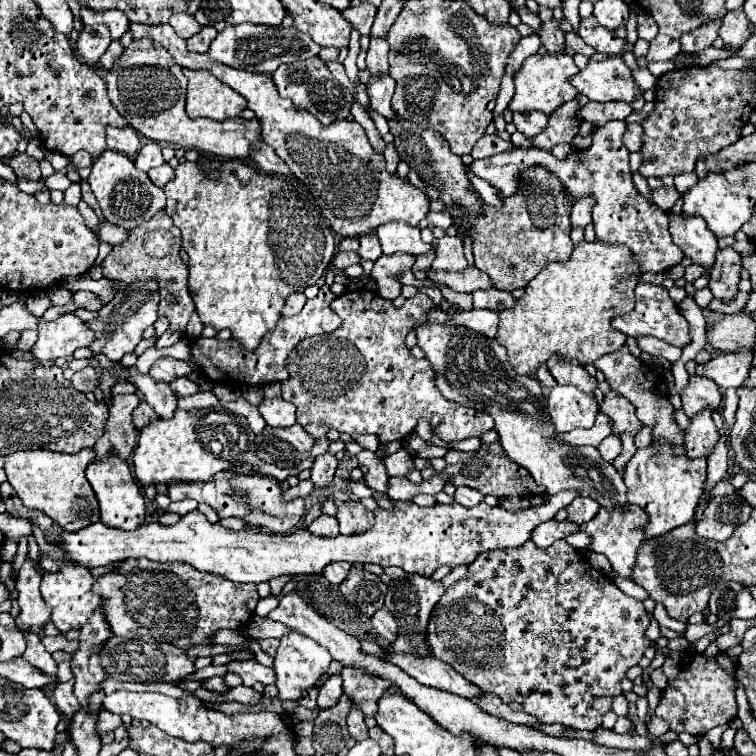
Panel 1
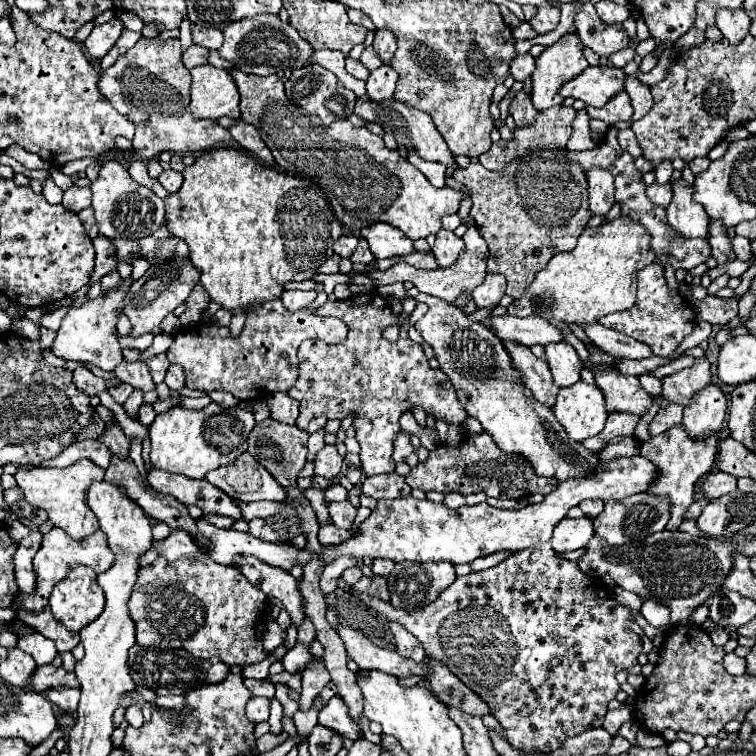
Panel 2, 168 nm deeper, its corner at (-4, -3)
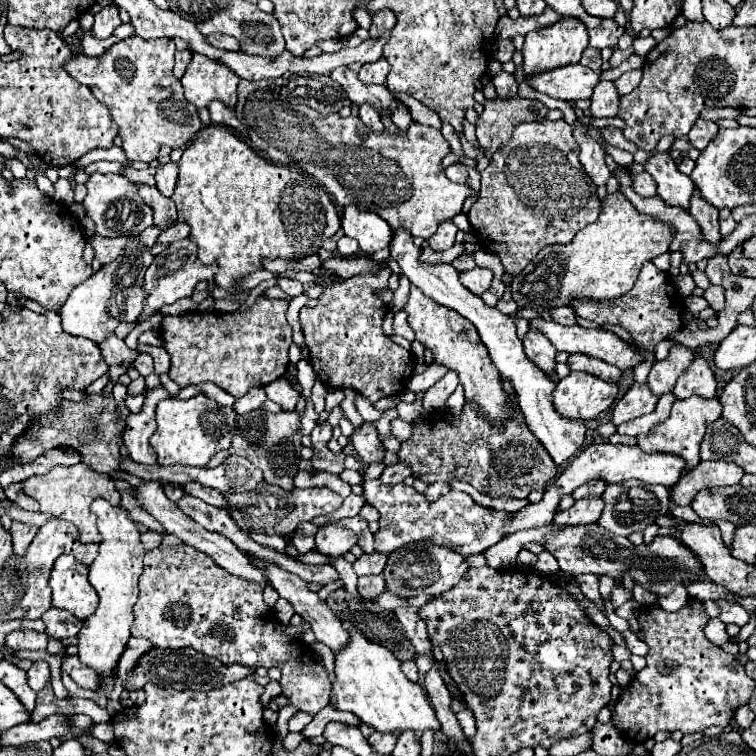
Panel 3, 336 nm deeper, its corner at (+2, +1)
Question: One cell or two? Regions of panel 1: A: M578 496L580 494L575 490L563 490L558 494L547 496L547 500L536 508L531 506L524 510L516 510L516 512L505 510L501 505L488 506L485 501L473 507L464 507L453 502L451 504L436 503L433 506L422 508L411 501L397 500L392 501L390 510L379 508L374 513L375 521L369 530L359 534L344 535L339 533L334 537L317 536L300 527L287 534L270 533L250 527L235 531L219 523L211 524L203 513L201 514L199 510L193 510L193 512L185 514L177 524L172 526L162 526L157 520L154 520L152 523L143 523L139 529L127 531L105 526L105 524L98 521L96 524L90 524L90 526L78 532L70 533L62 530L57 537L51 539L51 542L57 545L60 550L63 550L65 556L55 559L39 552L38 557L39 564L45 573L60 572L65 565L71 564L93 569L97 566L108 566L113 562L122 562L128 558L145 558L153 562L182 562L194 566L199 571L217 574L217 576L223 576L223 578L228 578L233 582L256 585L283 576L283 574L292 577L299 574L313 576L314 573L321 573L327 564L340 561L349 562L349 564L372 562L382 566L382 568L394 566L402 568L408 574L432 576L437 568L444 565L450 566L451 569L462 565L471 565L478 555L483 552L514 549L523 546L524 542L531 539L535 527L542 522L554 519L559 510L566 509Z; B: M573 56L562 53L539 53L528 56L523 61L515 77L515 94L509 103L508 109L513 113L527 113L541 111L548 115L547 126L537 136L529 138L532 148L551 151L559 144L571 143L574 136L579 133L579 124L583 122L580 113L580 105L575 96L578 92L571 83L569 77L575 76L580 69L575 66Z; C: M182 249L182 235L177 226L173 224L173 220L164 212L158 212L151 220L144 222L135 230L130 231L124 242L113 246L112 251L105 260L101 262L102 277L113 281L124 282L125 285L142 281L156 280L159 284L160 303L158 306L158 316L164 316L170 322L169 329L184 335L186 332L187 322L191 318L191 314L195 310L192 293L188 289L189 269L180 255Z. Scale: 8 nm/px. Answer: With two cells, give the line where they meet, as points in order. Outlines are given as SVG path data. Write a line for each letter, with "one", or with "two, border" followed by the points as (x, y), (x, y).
A: one
B: two, border (575, 99), (564, 101), (548, 115)
C: one

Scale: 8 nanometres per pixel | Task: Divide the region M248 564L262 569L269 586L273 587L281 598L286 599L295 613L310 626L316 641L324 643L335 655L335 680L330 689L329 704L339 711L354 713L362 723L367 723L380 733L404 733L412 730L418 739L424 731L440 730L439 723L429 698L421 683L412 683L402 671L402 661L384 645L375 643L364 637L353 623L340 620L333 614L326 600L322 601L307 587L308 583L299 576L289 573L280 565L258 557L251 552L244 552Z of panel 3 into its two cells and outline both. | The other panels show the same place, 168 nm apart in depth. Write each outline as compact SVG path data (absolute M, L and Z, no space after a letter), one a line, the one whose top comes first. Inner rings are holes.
M244 552L248 564L254 565L254 568L262 569L262 574L266 578L269 586L273 587L281 598L286 599L295 613L303 618L303 622L306 622L310 626L311 631L316 637L316 641L324 643L331 649L332 652L341 649L341 646L348 640L347 630L342 626L342 620L333 614L330 606L328 606L326 600L322 601L317 596L317 592L314 592L307 587L308 583L299 578L299 576L289 573L286 569L281 568L280 565L272 563L272 561L265 560L264 558L258 557L256 554L251 552Z
M342 620L348 640L335 655L335 680L330 689L329 704L339 711L354 713L362 723L367 723L380 733L404 733L412 730L418 739L424 731L440 730L429 698L421 683L412 683L402 671L402 661L384 645L364 637L353 623Z

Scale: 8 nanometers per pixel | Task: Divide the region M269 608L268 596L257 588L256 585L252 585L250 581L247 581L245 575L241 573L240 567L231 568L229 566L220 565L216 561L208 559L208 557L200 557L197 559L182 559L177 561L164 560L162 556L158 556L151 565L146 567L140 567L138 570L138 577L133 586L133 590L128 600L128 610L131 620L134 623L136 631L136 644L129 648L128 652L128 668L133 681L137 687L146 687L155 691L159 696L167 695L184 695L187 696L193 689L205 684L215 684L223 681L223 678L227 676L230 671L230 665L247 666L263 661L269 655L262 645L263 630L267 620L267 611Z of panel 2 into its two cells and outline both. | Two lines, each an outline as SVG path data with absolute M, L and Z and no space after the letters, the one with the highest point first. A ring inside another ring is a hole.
M158 556L151 565L140 567L128 600L136 645L183 649L202 659L217 656L227 666L252 665L268 657L261 639L268 608L268 596L247 581L240 567L220 565L200 556L172 563Z
M132 645L128 652L128 668L137 687L146 687L155 691L159 696L184 695L205 684L215 684L223 681L230 671L219 657L202 659L194 657L183 649L161 649Z

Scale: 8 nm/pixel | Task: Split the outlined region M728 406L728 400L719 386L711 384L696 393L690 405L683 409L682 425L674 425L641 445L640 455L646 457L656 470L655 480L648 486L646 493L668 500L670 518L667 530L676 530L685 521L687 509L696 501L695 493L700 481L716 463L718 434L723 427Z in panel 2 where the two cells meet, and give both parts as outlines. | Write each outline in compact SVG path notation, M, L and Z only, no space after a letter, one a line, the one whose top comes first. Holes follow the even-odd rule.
M711 384L683 409L682 425L691 439L707 439L719 434L728 411L728 400L719 386Z
M674 425L641 445L640 455L646 457L656 470L655 480L648 486L646 493L668 500L670 518L667 530L676 530L685 521L687 509L696 501L695 493L699 489L700 481L711 472L711 467L716 463L717 442L718 434L707 439L691 439L683 425Z

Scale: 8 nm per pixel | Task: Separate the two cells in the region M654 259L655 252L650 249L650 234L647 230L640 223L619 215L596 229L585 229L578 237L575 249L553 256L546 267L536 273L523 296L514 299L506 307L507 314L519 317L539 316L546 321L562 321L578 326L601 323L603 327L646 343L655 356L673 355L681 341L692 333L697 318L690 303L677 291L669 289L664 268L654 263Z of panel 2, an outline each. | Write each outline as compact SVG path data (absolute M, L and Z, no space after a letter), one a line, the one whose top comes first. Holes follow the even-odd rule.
M619 215L596 229L585 229L575 249L553 256L546 267L536 273L523 296L506 307L507 314L539 316L546 321L578 326L597 324L601 317L635 305L638 272L652 265L654 259L647 230L640 223Z
M653 263L638 272L638 290L636 290L636 302L631 309L610 313L601 317L598 323L603 327L614 329L646 343L653 350L654 355L665 357L673 355L673 352L681 341L691 334L697 320L690 303L685 301L677 291L669 289L665 281L664 268Z

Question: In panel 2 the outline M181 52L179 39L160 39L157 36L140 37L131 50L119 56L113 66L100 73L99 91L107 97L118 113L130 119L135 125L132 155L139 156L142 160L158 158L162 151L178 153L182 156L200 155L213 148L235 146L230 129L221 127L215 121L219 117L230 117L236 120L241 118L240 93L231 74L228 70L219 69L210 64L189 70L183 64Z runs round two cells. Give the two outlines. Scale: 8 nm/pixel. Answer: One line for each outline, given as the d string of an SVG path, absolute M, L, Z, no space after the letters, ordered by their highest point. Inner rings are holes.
M140 37L134 47L119 56L117 62L103 70L99 91L111 106L135 125L132 139L133 156L142 160L158 158L163 151L179 155L200 155L213 148L235 146L230 129L213 119L196 120L190 111L192 75L182 60L179 39Z
M201 65L190 69L192 75L190 111L196 120L219 119L230 117L236 120L241 118L240 93L235 86L228 70L219 69L214 65Z

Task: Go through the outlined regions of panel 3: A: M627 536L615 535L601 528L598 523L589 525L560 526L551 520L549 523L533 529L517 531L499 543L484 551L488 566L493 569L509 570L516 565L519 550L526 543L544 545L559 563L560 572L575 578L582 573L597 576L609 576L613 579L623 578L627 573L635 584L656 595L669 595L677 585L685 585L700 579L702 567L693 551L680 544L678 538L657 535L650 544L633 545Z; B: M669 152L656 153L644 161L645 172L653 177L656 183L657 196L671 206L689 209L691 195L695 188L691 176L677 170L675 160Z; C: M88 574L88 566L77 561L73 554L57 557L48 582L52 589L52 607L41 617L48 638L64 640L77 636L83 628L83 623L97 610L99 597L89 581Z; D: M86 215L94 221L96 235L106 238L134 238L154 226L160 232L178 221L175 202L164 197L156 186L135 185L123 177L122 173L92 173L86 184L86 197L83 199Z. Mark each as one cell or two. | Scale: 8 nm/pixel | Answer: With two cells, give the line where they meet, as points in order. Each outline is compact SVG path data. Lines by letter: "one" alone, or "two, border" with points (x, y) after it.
A: one
B: one
C: two, border (52, 606), (65, 608), (84, 621)
D: two, border (138, 186), (138, 195), (152, 211), (153, 225)

